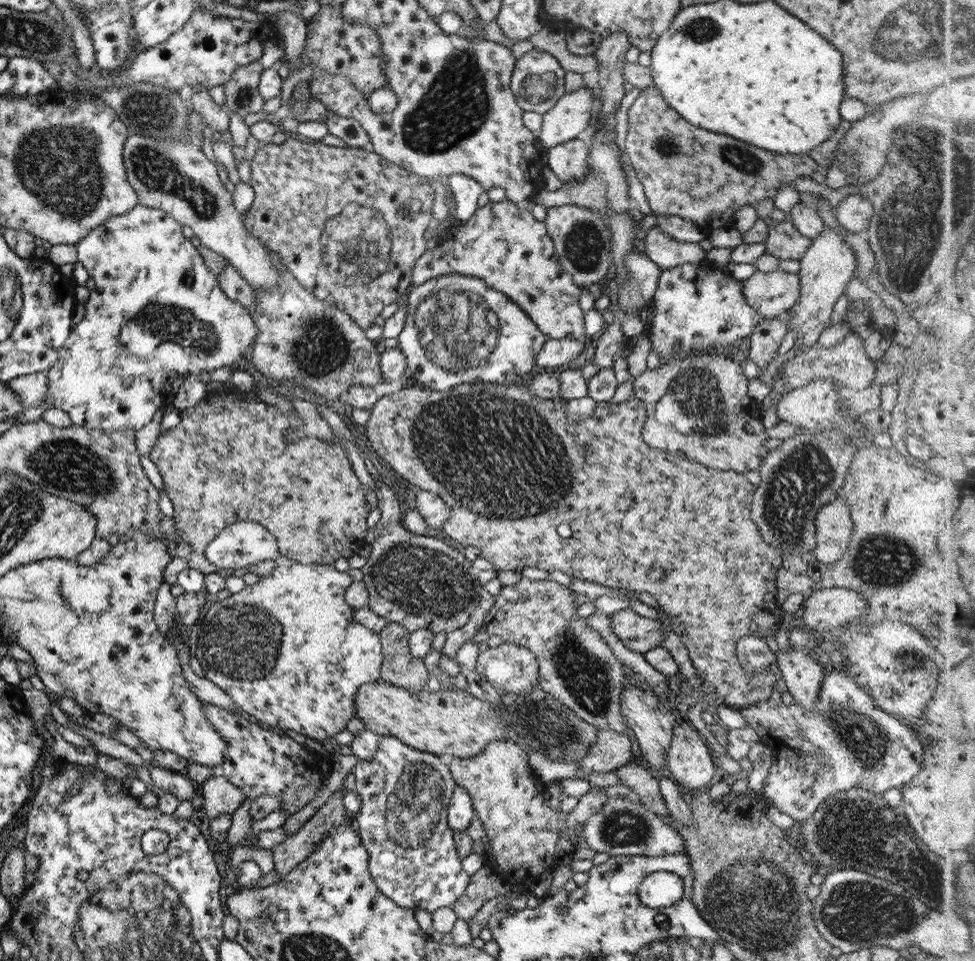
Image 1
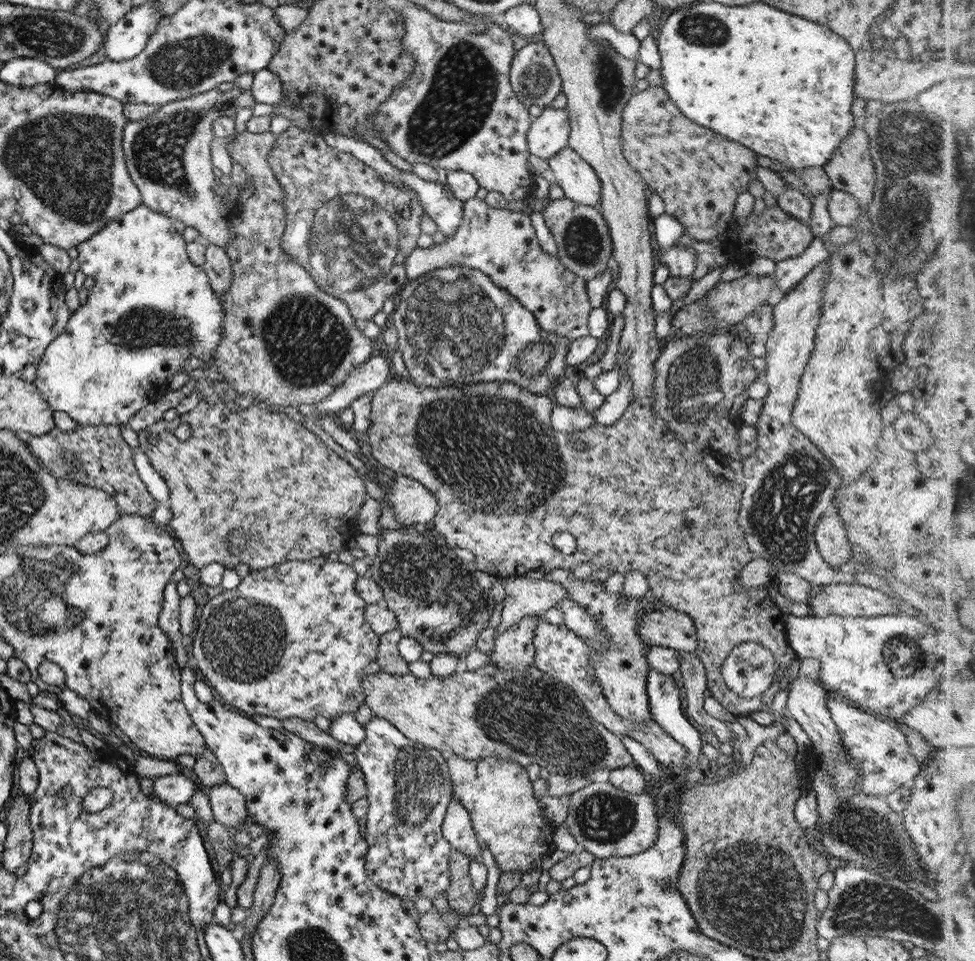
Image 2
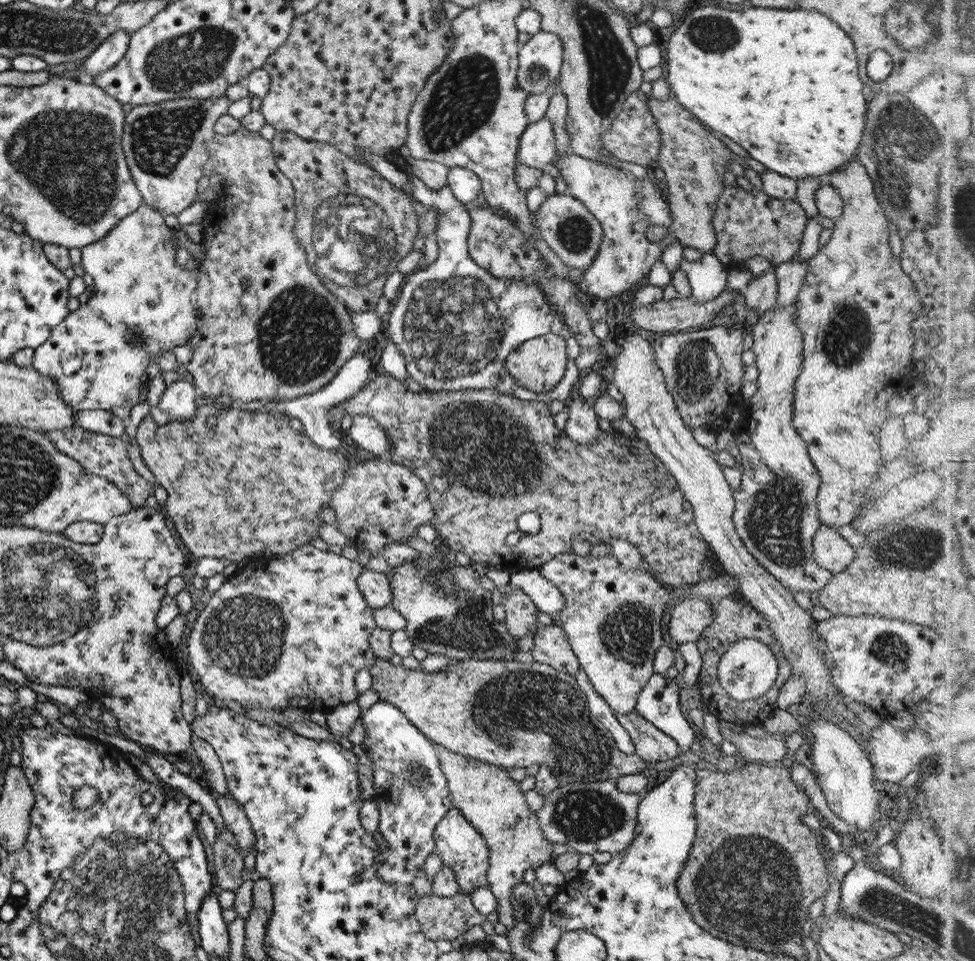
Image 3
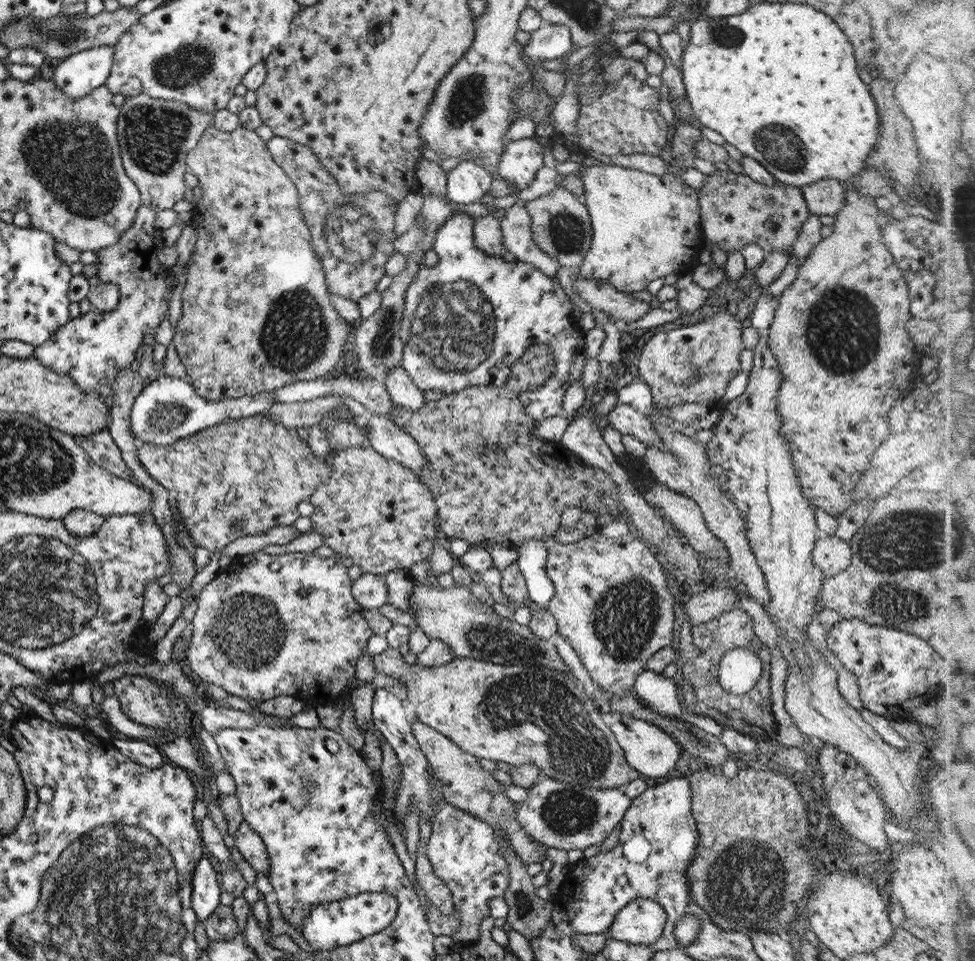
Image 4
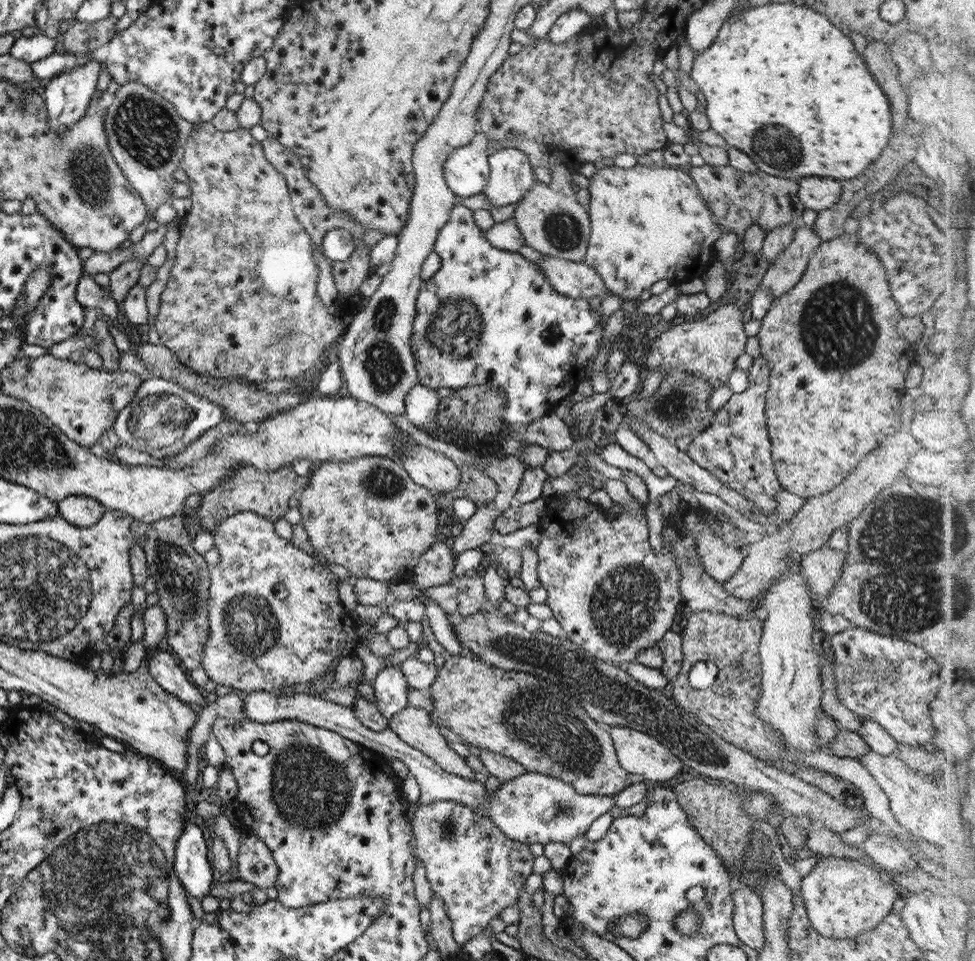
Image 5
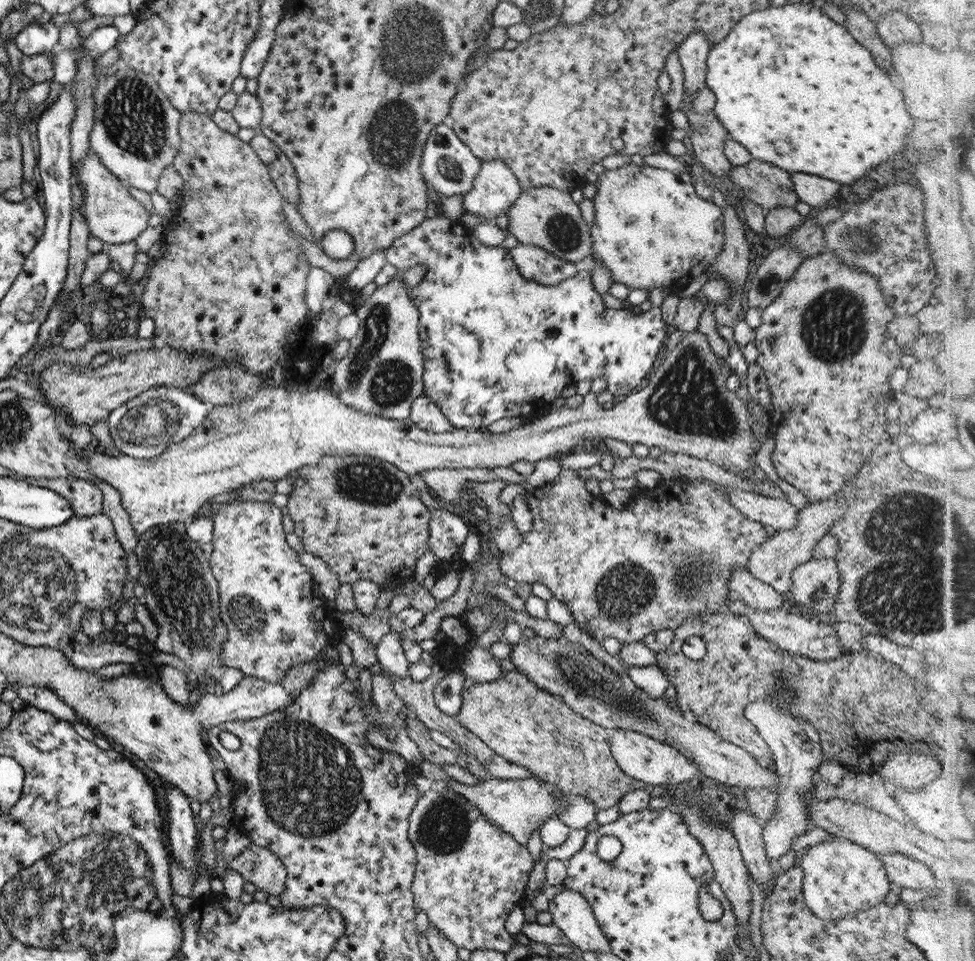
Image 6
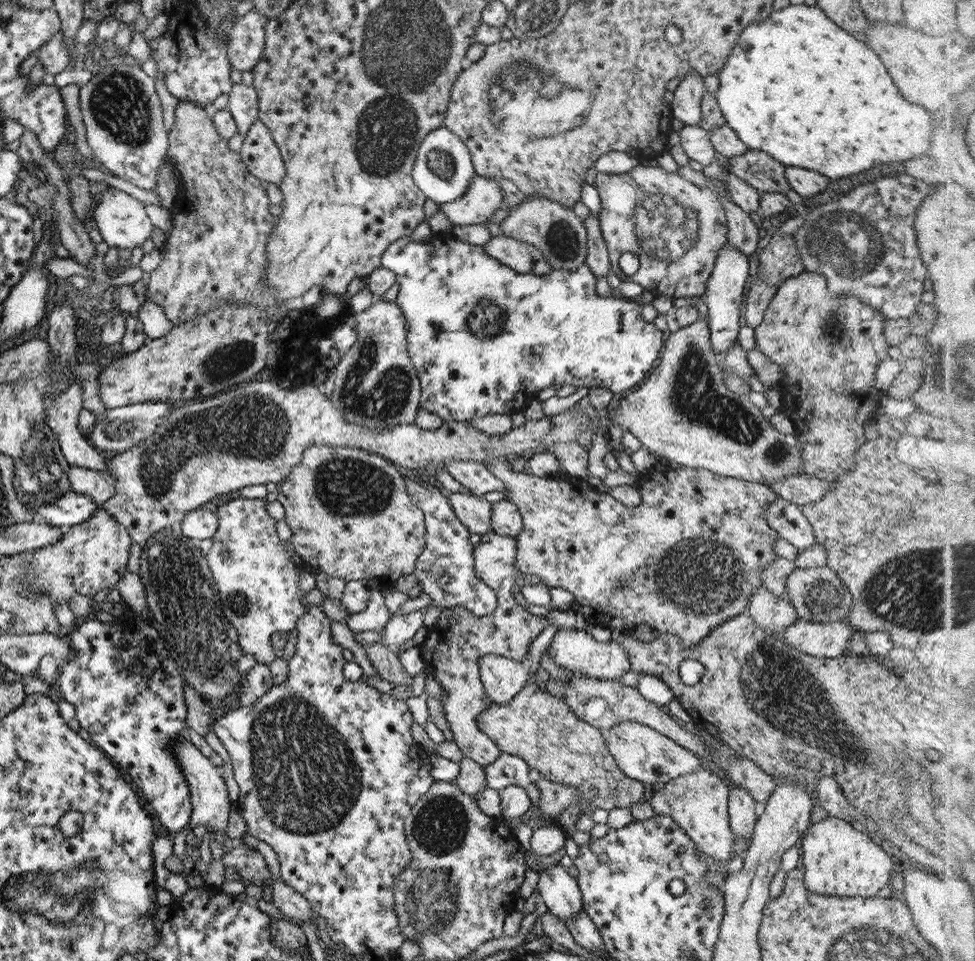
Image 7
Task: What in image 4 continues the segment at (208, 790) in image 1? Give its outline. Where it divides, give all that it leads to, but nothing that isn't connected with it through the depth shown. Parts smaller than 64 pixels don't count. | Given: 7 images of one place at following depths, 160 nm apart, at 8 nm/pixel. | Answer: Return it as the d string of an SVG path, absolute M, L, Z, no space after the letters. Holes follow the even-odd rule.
M245 821L239 823L235 830L234 848L239 851L243 860L251 866L255 872L261 872L266 877L269 870L267 852L261 838L248 826Z

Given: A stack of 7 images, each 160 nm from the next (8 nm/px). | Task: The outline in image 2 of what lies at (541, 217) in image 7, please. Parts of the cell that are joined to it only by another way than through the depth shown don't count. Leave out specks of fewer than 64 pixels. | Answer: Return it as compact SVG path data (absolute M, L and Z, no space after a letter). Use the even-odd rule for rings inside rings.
M562 197L549 200L540 210L545 226L555 242L555 256L569 272L589 280L606 269L611 257L610 236L597 207L580 205Z

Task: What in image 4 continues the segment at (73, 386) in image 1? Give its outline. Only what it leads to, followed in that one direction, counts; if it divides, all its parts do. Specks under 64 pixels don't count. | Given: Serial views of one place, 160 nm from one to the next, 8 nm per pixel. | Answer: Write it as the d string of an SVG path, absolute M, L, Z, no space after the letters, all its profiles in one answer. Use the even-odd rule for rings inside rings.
M143 204L138 206L133 222L125 229L115 244L96 251L98 282L108 282L115 285L119 291L119 302L111 312L98 312L91 310L71 318L67 324L59 326L51 338L47 338L39 346L34 347L35 359L43 367L55 371L57 374L66 374L74 380L80 390L95 390L99 382L107 380L109 384L114 381L121 369L129 369L131 361L135 359L137 349L143 344L141 340L147 334L154 335L157 325L165 318L169 303L169 273L157 262L155 256L162 248L161 230L155 227L155 211Z

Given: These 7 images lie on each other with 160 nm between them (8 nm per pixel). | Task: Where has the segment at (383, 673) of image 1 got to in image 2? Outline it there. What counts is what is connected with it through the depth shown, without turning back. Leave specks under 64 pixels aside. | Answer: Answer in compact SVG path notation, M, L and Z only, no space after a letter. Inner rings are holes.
M398 628L388 630L378 636L376 661L380 671L385 674L409 673L407 663L398 655L397 643L401 637L401 631Z

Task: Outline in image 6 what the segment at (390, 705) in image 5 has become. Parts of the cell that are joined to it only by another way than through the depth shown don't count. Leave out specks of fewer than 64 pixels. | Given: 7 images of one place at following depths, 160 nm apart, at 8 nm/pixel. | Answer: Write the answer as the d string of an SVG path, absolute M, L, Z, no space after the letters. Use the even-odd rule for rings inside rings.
M390 630L377 644L376 644L376 662L386 672L392 676L405 676L408 674L408 662L404 657L403 649L400 645L401 635L406 632L395 632Z

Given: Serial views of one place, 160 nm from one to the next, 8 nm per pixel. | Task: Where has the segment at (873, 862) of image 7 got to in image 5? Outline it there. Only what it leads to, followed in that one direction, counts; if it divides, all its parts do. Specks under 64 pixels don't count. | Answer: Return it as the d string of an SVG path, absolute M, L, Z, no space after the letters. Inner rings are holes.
M819 856L819 861L802 876L800 897L811 928L827 938L856 938L879 925L892 911L895 900L893 883L885 880L878 869L863 866L852 858Z

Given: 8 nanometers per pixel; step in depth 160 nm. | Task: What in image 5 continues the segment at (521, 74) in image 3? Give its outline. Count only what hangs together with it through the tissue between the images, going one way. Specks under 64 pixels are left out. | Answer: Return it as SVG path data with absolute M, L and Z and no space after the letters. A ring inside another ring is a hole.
M572 8L555 19L544 38L548 40L550 46L551 44L562 44L586 28L593 17L593 14L583 12L580 8Z

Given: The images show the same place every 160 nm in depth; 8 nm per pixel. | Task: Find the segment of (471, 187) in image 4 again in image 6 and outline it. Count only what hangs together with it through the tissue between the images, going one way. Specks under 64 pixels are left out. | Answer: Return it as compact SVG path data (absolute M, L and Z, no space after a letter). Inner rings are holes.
M444 121L429 131L422 148L419 170L426 188L434 190L442 198L447 198L463 195L471 190L480 163L480 160L456 137L449 123Z

